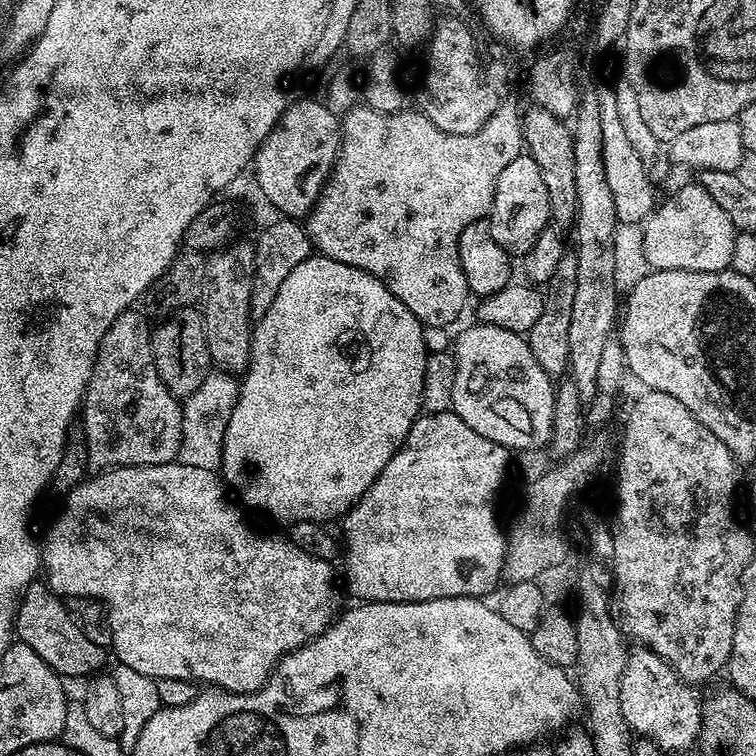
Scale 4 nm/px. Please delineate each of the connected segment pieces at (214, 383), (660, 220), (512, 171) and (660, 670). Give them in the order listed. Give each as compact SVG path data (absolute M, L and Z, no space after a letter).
M211 372L192 395L187 396L181 408L182 442L179 444L177 461L186 466L198 469L217 471L220 467L222 442L225 438L226 426L229 424L230 414L236 405L239 383L229 373Z
M699 183L680 188L668 201L661 203L643 225L644 257L647 267L655 270L698 270L722 272L732 268L732 255L738 235L726 218L726 210L706 194Z
M522 154L498 174L498 182L494 186L494 202L487 217L490 234L494 234L494 242L502 246L509 254L523 254L534 246L538 234L549 227L550 202L547 201L546 185L542 180L539 166L528 154Z
M648 647L633 649L627 653L620 679L622 718L637 737L653 740L661 753L686 751L700 739L701 701L662 657Z

